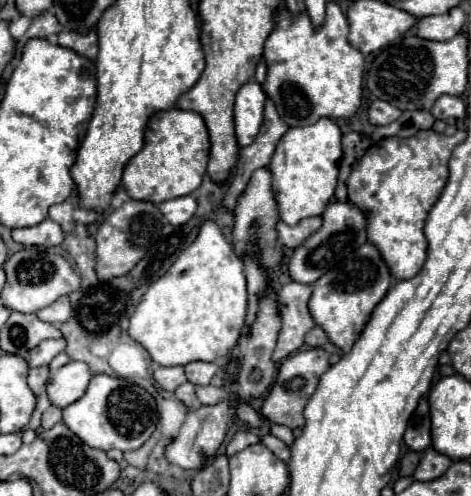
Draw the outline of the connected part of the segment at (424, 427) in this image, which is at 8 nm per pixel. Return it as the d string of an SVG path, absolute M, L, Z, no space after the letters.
M425 398L419 402L417 410L409 420L405 432L405 444L417 452L423 452L431 446L431 418L429 418L429 404Z

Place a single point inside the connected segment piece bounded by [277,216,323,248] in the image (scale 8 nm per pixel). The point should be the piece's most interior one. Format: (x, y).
(291, 236)

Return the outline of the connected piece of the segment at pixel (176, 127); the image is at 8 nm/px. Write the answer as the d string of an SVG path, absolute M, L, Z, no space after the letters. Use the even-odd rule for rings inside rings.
M179 108L157 112L153 114L147 126L143 150L135 154L123 170L123 186L133 200L155 204L189 196L203 182L209 162L209 150L211 150L209 132L201 114Z

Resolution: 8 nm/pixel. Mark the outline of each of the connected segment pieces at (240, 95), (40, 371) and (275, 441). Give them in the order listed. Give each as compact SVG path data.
M247 82L239 88L235 98L235 134L239 146L249 146L261 126L263 120L263 102L265 94L261 84Z
M39 366L39 368L31 368L29 370L29 386L35 394L39 394L41 390L45 390L45 384L49 380L49 366Z
M265 434L263 438L261 438L261 442L277 456L277 458L281 458L283 462L287 462L289 458L291 458L291 454L289 454L289 446L285 444L285 442L281 442L279 438L275 438L273 434Z

